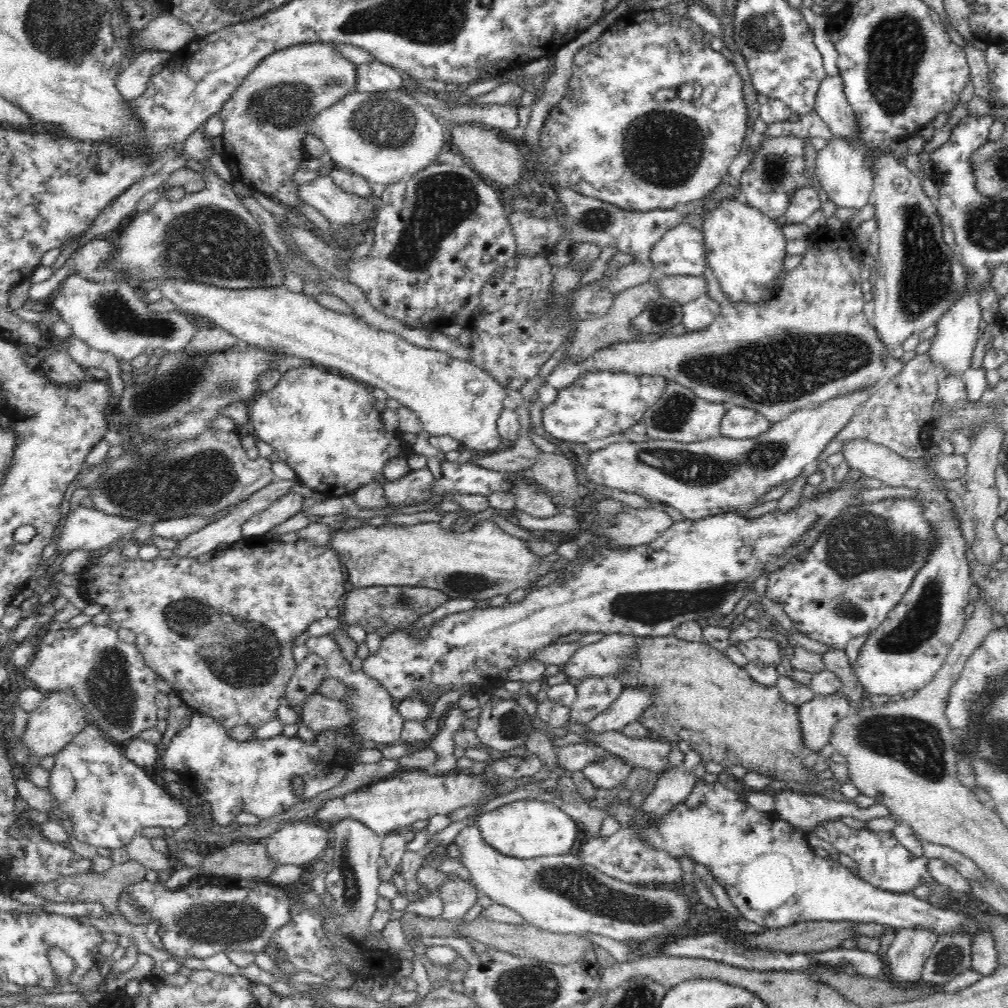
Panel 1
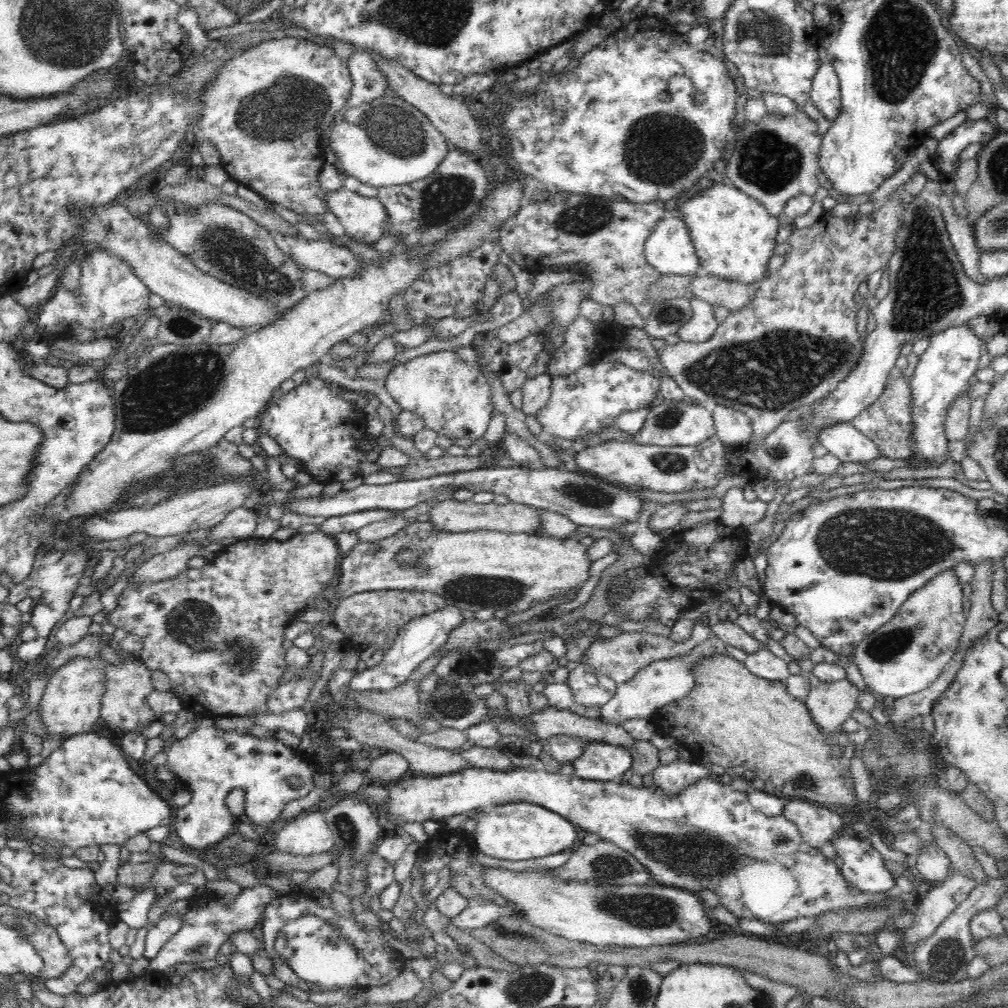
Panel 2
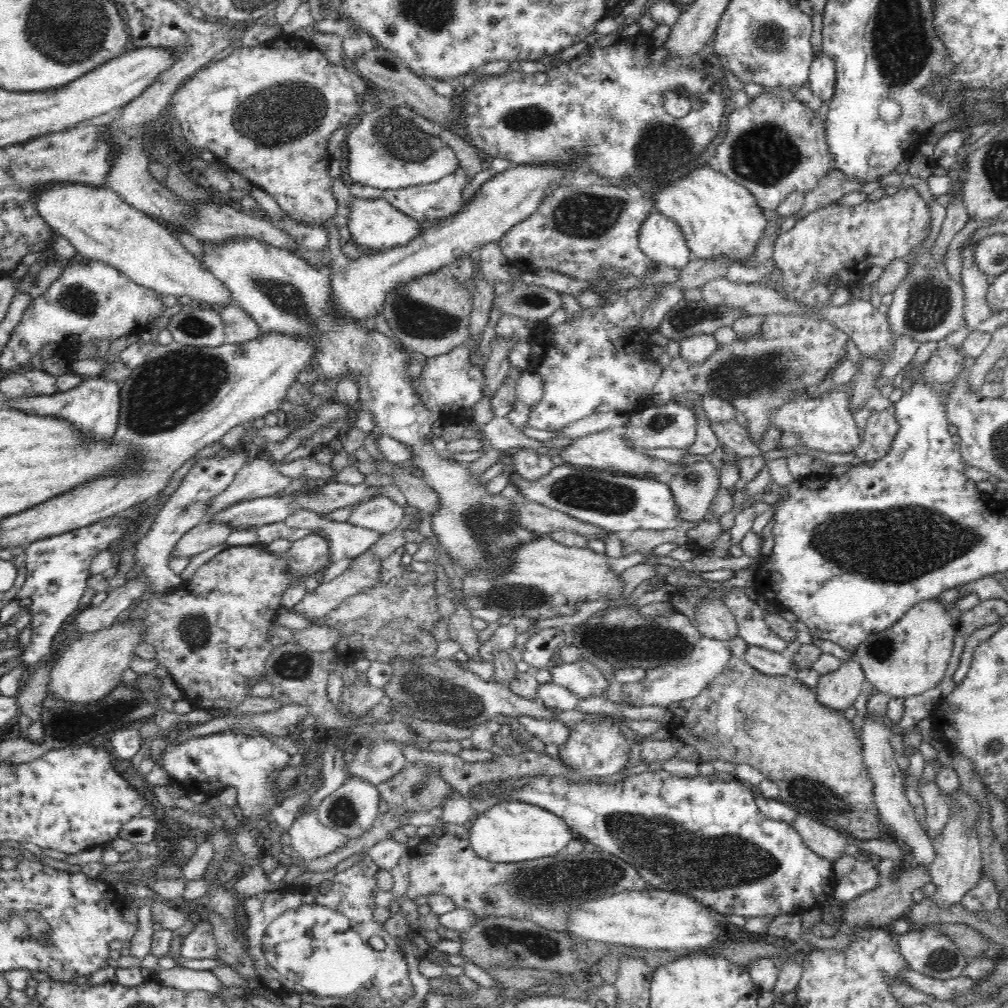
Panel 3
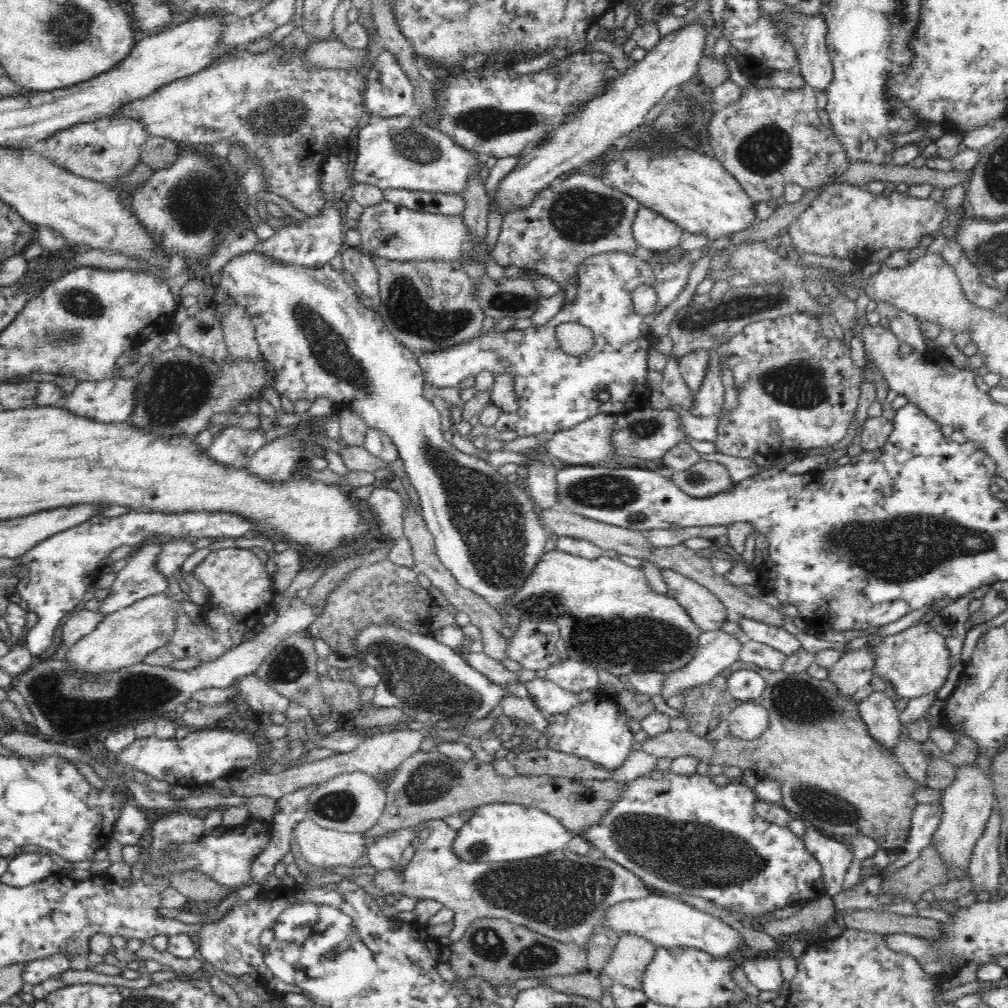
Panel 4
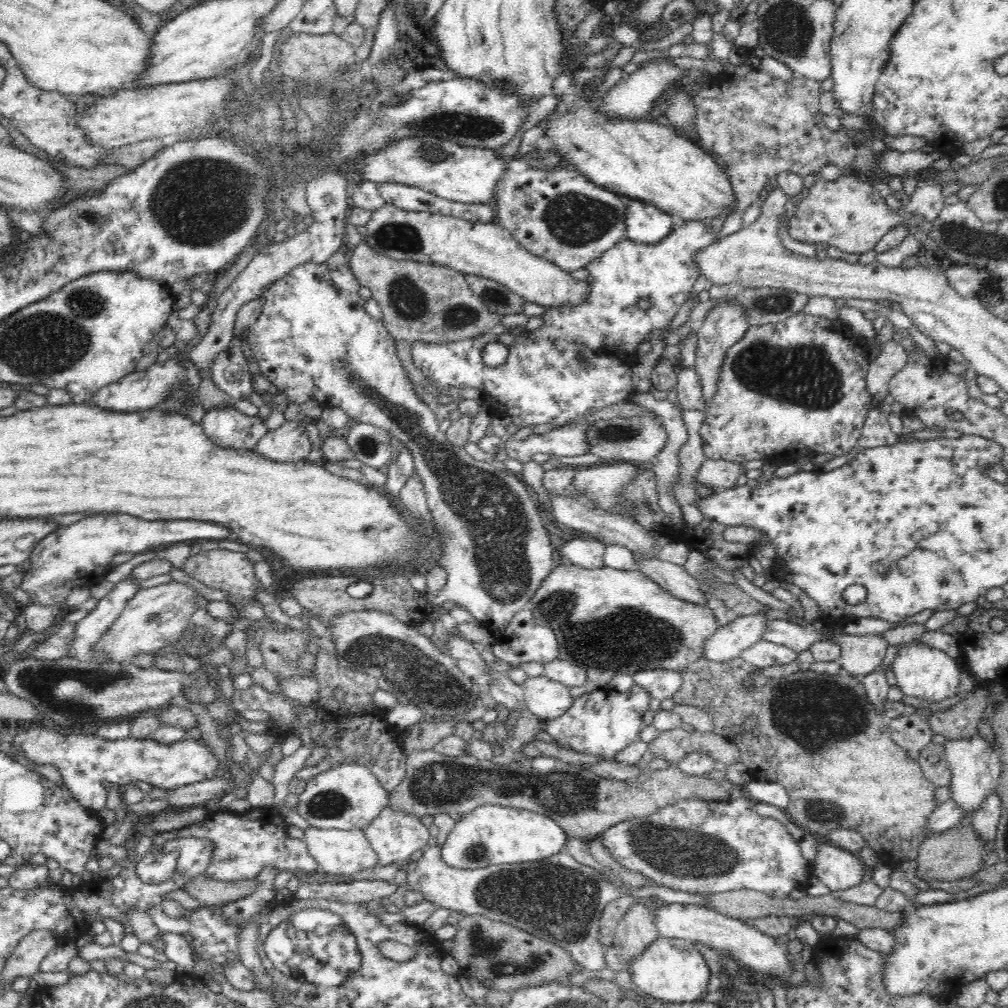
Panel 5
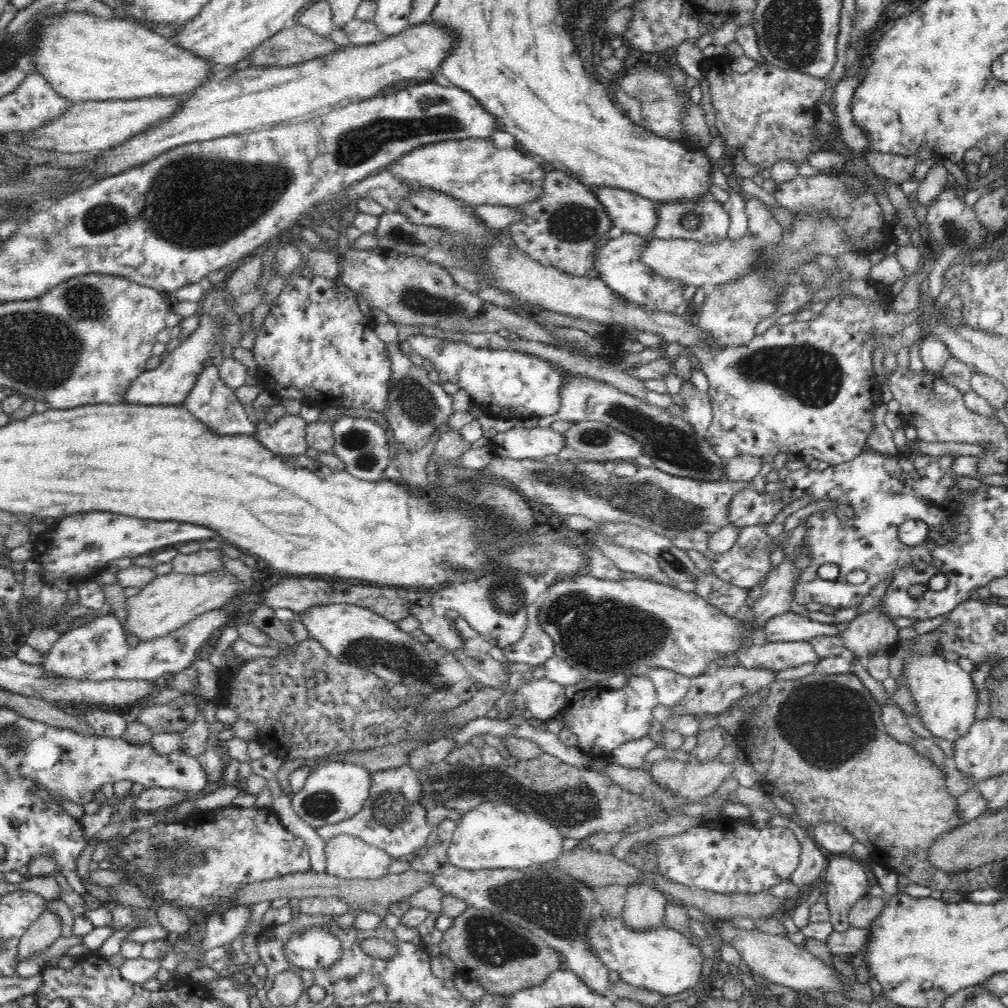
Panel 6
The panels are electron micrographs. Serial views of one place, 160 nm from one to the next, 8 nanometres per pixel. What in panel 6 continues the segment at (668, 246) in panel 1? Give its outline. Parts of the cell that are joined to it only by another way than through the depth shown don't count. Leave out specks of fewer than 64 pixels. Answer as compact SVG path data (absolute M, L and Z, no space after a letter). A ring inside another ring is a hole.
M604 186L592 187L592 192L606 209L616 232L646 236L655 229L658 217L653 200L628 190Z

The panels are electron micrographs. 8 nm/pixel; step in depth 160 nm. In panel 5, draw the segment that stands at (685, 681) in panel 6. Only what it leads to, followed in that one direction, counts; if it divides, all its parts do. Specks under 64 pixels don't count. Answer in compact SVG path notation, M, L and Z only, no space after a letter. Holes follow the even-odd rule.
M635 670L635 683L644 688L652 697L649 708L660 710L660 703L666 698L672 698L682 686L682 674L672 670Z

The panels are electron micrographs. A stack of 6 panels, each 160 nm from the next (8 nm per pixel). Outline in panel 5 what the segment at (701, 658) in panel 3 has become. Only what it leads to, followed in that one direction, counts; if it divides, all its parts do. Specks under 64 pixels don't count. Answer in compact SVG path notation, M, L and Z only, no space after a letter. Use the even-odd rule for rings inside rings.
M759 613L736 617L730 624L719 626L706 640L704 658L710 662L730 662L741 657L749 646L762 640L766 615Z

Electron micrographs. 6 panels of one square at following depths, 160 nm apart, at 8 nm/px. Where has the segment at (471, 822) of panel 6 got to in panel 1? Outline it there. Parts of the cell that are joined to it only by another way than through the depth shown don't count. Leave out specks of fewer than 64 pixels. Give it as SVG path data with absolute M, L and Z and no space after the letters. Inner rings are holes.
M518 800L500 808L485 812L477 816L478 828L486 844L494 850L512 858L536 858L540 856L554 856L568 854L576 840L582 839L582 831L576 827L576 821L562 812L554 802L538 802L538 800Z

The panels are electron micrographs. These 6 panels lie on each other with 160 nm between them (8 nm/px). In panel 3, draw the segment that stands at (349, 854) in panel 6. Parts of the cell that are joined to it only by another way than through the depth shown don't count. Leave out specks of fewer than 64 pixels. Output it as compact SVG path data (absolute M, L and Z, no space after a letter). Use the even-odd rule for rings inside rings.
M313 811L300 818L296 817L287 830L293 852L298 852L303 860L316 860L320 856L328 856L351 839L333 828L324 826L317 815L317 812Z

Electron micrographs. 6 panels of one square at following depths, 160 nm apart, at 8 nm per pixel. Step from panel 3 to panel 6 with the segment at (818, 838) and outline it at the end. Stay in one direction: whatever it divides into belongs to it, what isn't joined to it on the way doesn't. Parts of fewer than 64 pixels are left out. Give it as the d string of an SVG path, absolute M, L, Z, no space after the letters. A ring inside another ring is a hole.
M836 857L829 862L821 883L827 887L827 910L833 930L844 932L851 926L849 914L858 900L868 896L867 866L850 857Z

